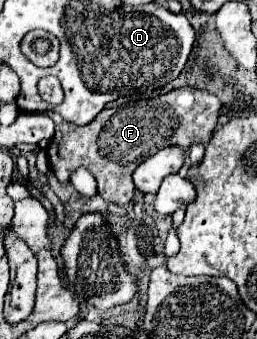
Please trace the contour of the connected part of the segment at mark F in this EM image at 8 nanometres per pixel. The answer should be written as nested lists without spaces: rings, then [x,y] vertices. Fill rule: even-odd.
[[[181,87],[153,99],[135,101],[121,107],[105,107],[91,123],[83,127],[67,123],[55,111],[45,111],[45,115],[55,121],[55,135],[47,145],[49,167],[63,183],[69,181],[77,167],[87,167],[95,175],[97,187],[101,187],[101,197],[105,201],[127,205],[135,193],[131,175],[139,163],[163,149],[165,139],[167,145],[181,145],[183,149],[189,149],[193,143],[205,145],[217,127],[221,109],[223,103],[215,95],[203,89]]]

